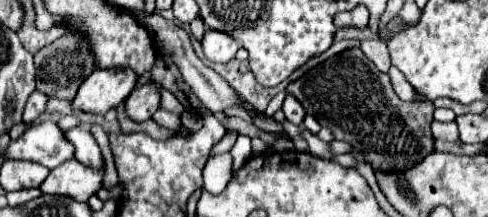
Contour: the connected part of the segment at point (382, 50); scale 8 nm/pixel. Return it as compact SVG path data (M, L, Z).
M367 39L367 41L361 41L361 49L379 69L383 69L385 73L389 71L391 55L389 55L389 49L387 49L385 41L381 41L381 39Z

